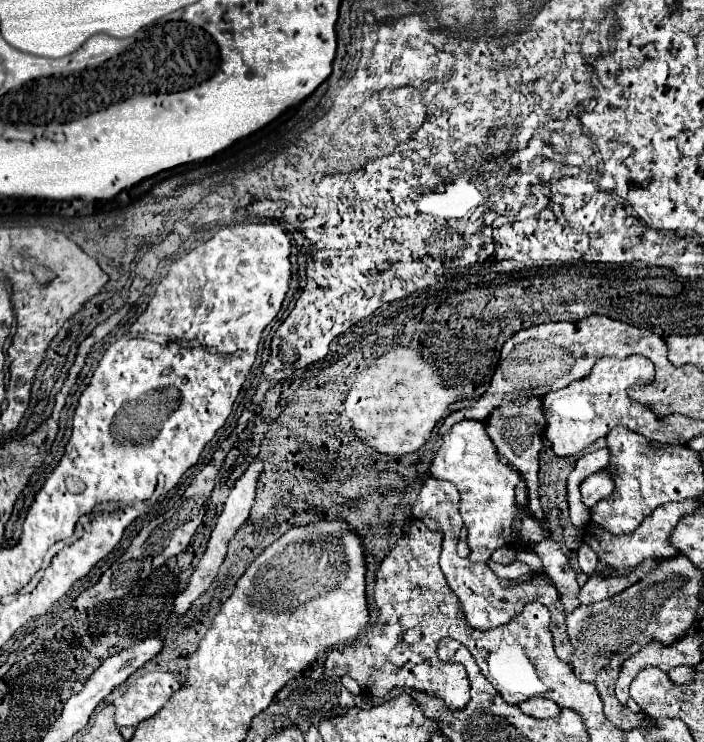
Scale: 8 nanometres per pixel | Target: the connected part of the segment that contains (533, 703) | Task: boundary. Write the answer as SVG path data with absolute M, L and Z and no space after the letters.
M533 697L529 701L523 701L521 705L521 711L529 717L537 717L537 719L549 719L549 717L557 717L559 715L559 705L549 701L549 699L543 699L543 697Z

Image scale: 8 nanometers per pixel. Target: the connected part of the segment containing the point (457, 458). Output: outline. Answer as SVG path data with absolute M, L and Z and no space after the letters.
M479 421L455 423L445 435L443 445L437 449L429 471L435 479L447 479L457 485L461 493L461 517L467 527L467 545L471 549L469 561L489 561L495 549L509 543L511 521L515 515L515 485L521 475L507 463L499 461L497 449Z

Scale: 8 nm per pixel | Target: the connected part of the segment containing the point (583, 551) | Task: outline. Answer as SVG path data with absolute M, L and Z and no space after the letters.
M581 543L577 555L579 555L579 557L577 557L577 559L579 559L579 569L581 569L587 577L595 575L595 573L597 573L597 565L599 565L599 561L597 561L597 555L589 549L589 545Z

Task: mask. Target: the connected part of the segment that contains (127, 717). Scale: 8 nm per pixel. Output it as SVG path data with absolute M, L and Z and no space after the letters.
M147 673L137 683L129 685L129 691L117 701L115 725L139 725L153 717L181 683L171 673Z

